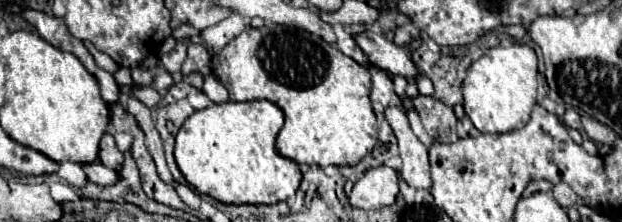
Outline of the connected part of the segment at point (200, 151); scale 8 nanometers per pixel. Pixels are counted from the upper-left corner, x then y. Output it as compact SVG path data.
M265 99L245 103L227 101L221 105L211 105L207 109L195 111L179 129L175 137L175 161L189 185L193 185L199 193L211 195L217 201L235 205L273 205L279 201L287 201L299 189L303 175L295 161L281 157L275 149L275 139L281 127L283 111L275 103Z

